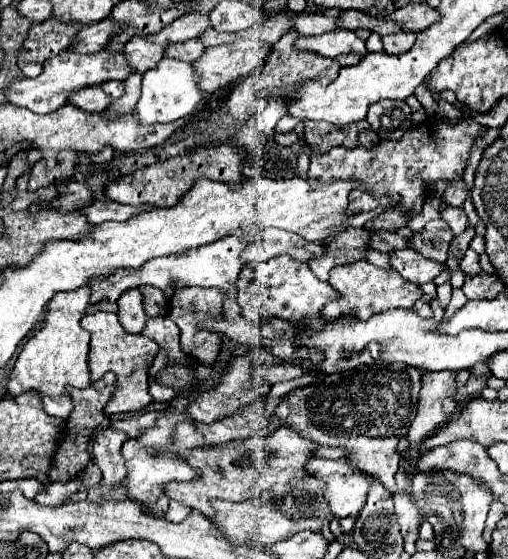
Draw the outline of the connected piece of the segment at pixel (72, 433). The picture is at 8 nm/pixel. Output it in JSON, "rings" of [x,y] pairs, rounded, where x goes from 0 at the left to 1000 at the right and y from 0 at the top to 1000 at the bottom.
{"rings":[[[211,665],[199,680],[183,683],[175,694],[163,694],[163,698],[144,698],[136,701],[140,708],[140,719],[144,719],[144,733],[128,755],[128,766],[124,766],[124,780],[116,787],[116,801],[108,809],[108,823],[104,823],[104,837],[96,841],[96,862],[136,862],[140,855],[148,855],[156,844],[163,844],[163,837],[171,834],[175,826],[175,809],[171,809],[171,794],[183,780],[183,769],[207,751],[207,741],[203,741],[203,730],[207,723],[215,719],[215,712],[222,708],[226,701],[226,669],[222,665]]]}

